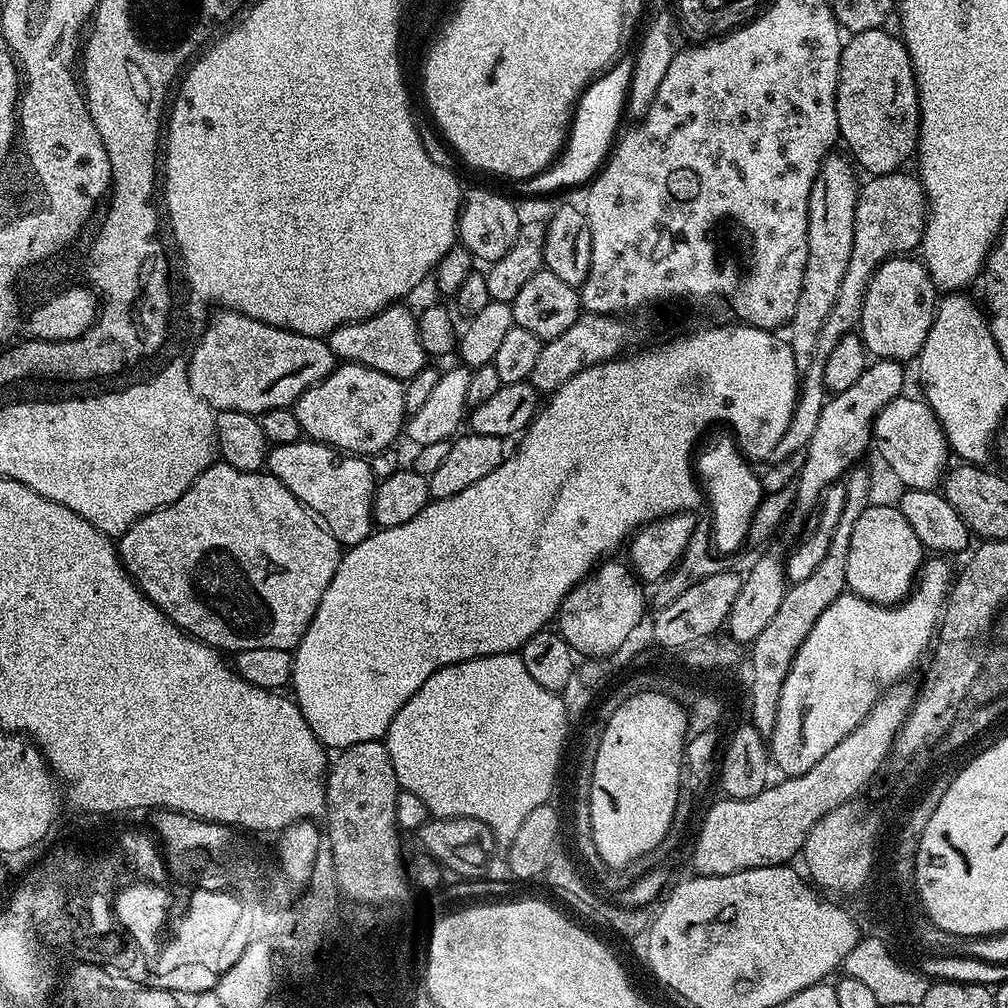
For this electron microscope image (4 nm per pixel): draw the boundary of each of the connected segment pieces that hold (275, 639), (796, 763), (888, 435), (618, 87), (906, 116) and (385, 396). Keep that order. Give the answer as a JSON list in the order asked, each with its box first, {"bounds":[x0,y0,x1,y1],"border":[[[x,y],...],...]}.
[{"bounds":[118,462,342,654],"border":[[[213,462],[182,498],[126,529],[119,537],[118,551],[129,576],[170,622],[211,648],[235,654],[263,648],[295,649],[338,570],[342,546],[278,478],[264,470],[243,472]]]},{"bounds":[770,558,950,777],"border":[[[932,558],[920,569],[920,575],[906,600],[891,606],[887,604],[871,604],[861,596],[845,594],[839,596],[826,610],[822,610],[822,618],[814,622],[814,630],[806,634],[806,642],[798,650],[790,670],[786,674],[786,682],[782,682],[782,694],[778,698],[778,714],[776,725],[770,733],[770,756],[781,768],[785,777],[801,776],[814,766],[814,762],[822,762],[850,730],[854,730],[864,720],[866,714],[874,706],[876,697],[885,688],[899,684],[912,672],[912,667],[920,660],[920,652],[927,653],[934,637],[946,597],[950,591],[950,576],[943,559]]]},{"bounds":[872,394,950,489],"border":[[[901,394],[891,400],[872,422],[875,451],[898,474],[905,489],[935,489],[943,481],[949,467],[950,449],[938,418],[923,399],[911,400]]]},{"bounds":[522,59,633,196],"border":[[[617,59],[603,74],[596,77],[584,90],[584,95],[580,97],[572,118],[568,139],[558,157],[551,166],[544,169],[530,180],[523,181],[522,188],[528,196],[535,192],[552,192],[555,188],[572,188],[575,184],[587,185],[589,181],[597,175],[598,169],[605,163],[610,149],[614,144],[614,137],[617,135],[616,127],[620,124],[620,112],[625,111],[626,97],[628,95],[628,83],[632,77],[633,61],[631,59]]]},{"bounds":[836,27,920,176],"border":[[[883,27],[874,28],[847,37],[840,50],[836,87],[840,140],[852,151],[851,159],[873,176],[901,171],[905,167],[904,163],[913,159],[920,137],[920,103],[916,93],[916,75],[912,69],[912,60],[908,57],[908,47],[899,35],[891,36],[886,31]]]},{"bounds":[294,363,406,458],"border":[[[341,363],[322,382],[299,396],[294,405],[294,413],[300,431],[307,439],[317,440],[319,444],[328,444],[331,448],[361,458],[371,458],[384,449],[391,449],[396,443],[396,435],[401,435],[406,424],[404,410],[404,384],[392,376],[378,370],[370,370],[364,364]]]}]

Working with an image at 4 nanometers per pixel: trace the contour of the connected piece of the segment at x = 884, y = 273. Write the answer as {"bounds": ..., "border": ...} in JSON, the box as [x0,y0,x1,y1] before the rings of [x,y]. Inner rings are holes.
{"bounds":[858,254,938,361],"border":[[[901,254],[887,259],[868,280],[858,335],[865,349],[881,360],[915,361],[930,334],[938,289],[923,263],[911,258],[911,255]]]}

